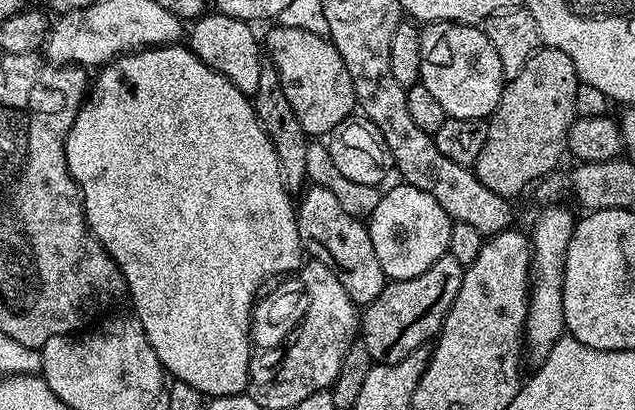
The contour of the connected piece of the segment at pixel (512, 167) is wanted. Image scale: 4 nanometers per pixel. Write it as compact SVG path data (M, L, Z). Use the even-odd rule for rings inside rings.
M541 46L529 57L517 76L505 82L496 110L487 120L486 145L482 145L482 153L478 153L478 161L474 164L478 181L482 181L486 189L494 189L494 193L505 197L513 197L522 194L528 186L531 188L551 176L548 174L559 165L560 158L566 155L568 131L577 118L574 93L579 84L574 61L570 61L566 53L546 46Z

